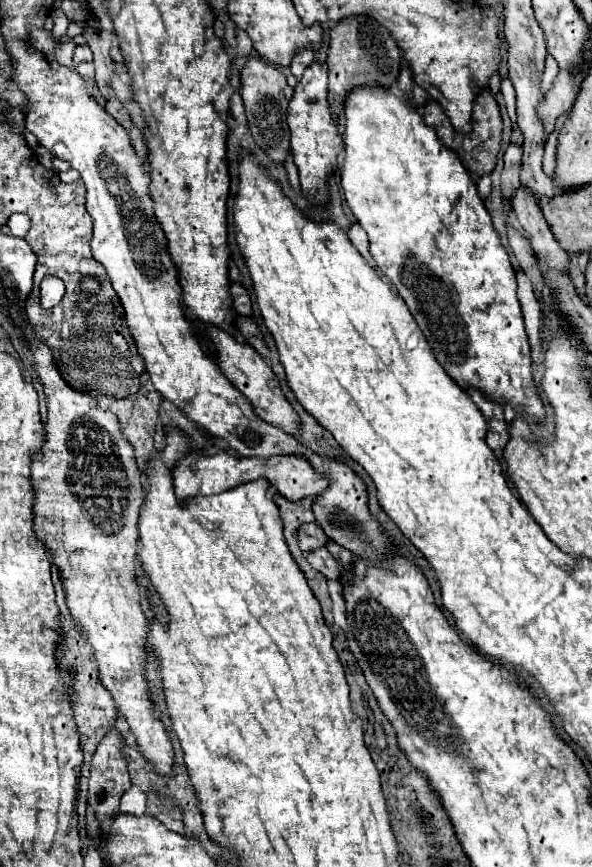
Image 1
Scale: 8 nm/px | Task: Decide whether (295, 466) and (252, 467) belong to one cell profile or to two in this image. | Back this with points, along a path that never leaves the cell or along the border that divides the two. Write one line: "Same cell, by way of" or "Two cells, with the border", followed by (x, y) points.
Same cell, by way of (294, 461), (284, 466)

